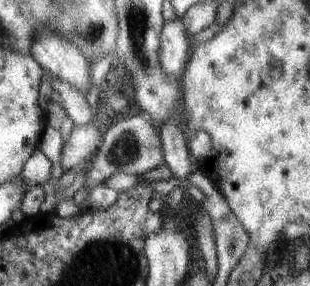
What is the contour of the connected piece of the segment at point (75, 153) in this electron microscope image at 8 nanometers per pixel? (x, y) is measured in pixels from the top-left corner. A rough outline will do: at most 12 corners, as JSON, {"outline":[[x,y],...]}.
{"outline":[[95,120],[74,125],[61,150],[63,172],[90,161],[101,137]]}

